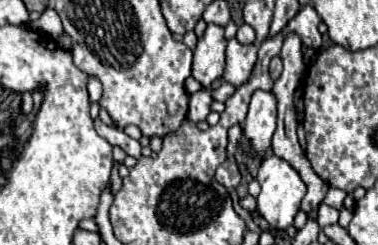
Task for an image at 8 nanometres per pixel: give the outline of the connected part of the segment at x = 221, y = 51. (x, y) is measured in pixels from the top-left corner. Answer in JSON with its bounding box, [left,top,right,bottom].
[193,23,227,85]

